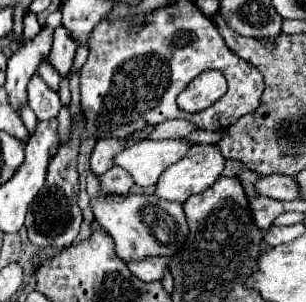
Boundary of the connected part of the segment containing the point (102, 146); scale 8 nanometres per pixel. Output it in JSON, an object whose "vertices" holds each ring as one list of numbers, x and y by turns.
{"vertices":[[109,138,109,140,99,140,93,148,91,154,91,170,101,176,103,172,107,172,109,168,113,168,113,158,115,154,119,154,123,148,127,146,127,140,121,138]]}

